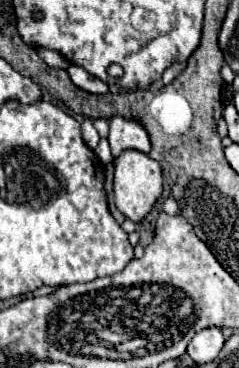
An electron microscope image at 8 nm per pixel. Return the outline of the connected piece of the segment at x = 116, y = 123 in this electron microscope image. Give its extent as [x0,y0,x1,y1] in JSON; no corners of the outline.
[108,116,150,158]

